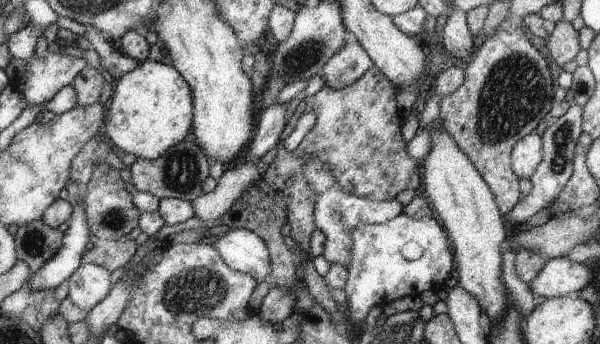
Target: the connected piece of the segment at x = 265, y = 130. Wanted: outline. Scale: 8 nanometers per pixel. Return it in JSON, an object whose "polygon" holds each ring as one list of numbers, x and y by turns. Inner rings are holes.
{"polygon":[[271,104,269,108,263,108,259,114,259,126,255,128,253,140,247,144,243,152,247,152,247,158,261,158,267,150,277,146,281,142,281,132,285,128,285,108,287,104]]}

